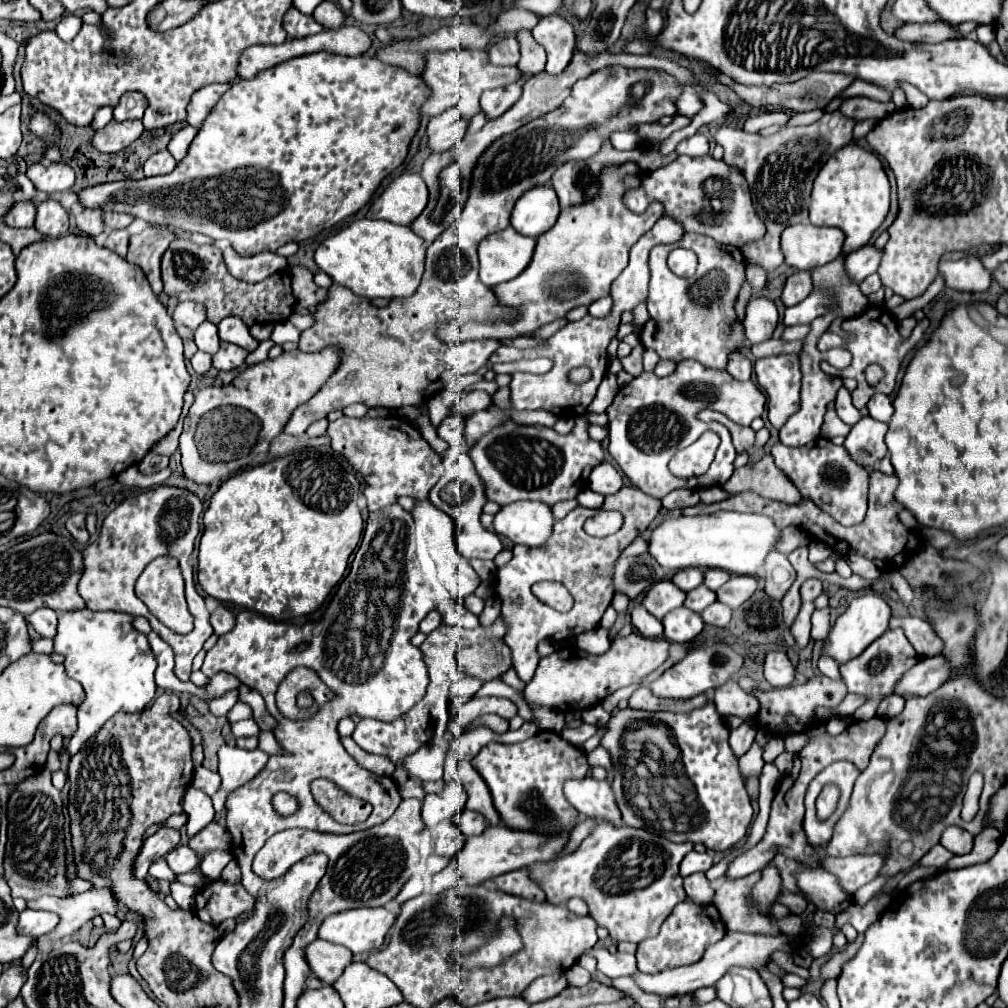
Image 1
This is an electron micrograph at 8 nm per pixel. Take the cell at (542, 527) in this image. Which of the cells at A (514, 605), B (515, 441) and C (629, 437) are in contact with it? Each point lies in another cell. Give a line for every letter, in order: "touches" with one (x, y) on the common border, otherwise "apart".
A: touches (542, 542)
B: touches (528, 499)
C: apart

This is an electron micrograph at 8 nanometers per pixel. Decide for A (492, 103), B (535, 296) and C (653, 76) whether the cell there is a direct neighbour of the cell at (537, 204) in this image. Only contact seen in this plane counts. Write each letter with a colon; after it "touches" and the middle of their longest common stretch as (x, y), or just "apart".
A: apart
B: touches (553, 225)
C: touches (520, 196)

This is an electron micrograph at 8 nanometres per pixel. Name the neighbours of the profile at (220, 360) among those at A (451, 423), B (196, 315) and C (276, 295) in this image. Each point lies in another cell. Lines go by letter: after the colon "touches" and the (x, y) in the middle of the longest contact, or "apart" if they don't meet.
A: apart
B: apart
C: apart

